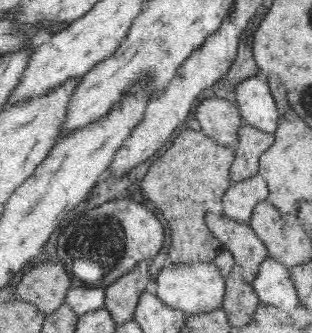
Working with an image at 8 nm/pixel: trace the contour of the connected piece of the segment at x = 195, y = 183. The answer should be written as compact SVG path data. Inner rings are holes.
M182 130L173 139L173 143L166 152L156 158L156 161L148 169L142 191L144 197L150 199L162 213L162 217L168 223L170 233L172 256L170 261L175 263L212 263L215 257L223 249L209 231L204 215L207 208L202 207L206 203L206 193L226 193L232 181L230 179L230 167L234 161L235 150L233 147L222 145L214 138L208 137L202 131Z

